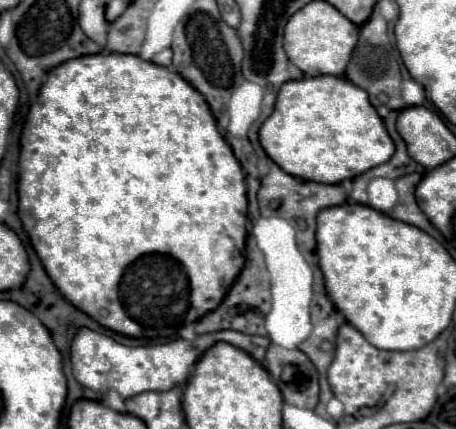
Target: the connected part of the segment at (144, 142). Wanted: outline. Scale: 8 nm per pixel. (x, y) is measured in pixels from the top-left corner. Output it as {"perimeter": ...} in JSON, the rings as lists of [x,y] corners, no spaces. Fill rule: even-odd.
{"perimeter":[[[95,53],[65,61],[63,65],[51,69],[47,81],[39,91],[37,101],[29,109],[25,125],[29,127],[25,127],[21,135],[19,217],[23,230],[41,259],[45,271],[49,273],[49,277],[53,279],[53,283],[65,295],[67,301],[71,301],[77,309],[85,311],[87,315],[91,315],[95,321],[99,321],[103,327],[111,331],[129,337],[151,337],[151,339],[177,337],[179,327],[197,321],[201,315],[213,311],[221,303],[221,299],[227,293],[227,287],[235,281],[235,277],[239,275],[245,263],[243,249],[247,237],[247,187],[239,161],[235,159],[229,143],[221,137],[209,105],[197,89],[193,89],[179,73],[155,65],[151,61],[143,61],[137,55]]]}

